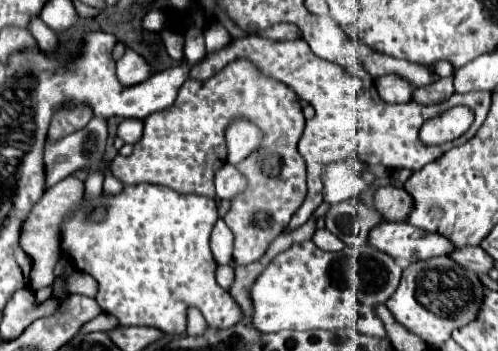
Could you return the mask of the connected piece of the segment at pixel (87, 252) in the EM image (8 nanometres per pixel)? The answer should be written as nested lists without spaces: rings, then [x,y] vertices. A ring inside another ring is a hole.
[[[151,183],[133,187],[125,185],[117,195],[101,193],[89,207],[85,207],[81,201],[77,209],[65,217],[61,227],[61,253],[71,257],[71,263],[77,271],[89,273],[99,283],[95,301],[105,313],[115,315],[121,325],[149,325],[167,335],[181,335],[185,333],[187,309],[197,307],[207,325],[215,329],[227,329],[241,319],[241,309],[215,281],[217,263],[209,249],[209,235],[217,219],[219,215],[215,199],[203,195],[181,195],[169,187]],[[97,207],[105,207],[101,221],[91,219],[91,213]]]

